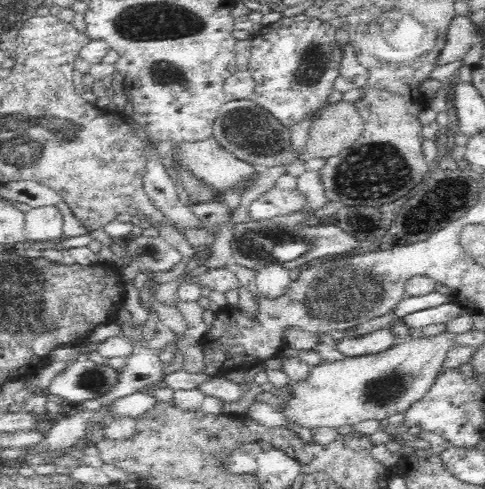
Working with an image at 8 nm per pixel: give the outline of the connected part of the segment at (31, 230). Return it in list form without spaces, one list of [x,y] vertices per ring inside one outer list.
[[[55,206],[31,208],[24,213],[24,238],[34,242],[51,240],[59,242],[63,233],[63,216]]]

